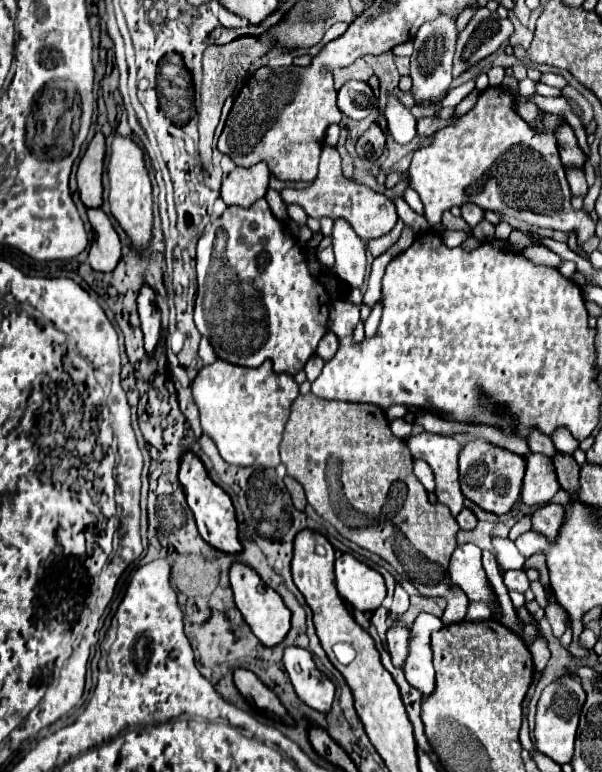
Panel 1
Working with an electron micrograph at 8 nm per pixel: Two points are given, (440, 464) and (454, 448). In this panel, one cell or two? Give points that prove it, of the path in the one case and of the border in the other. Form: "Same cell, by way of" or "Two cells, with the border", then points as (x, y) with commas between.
Same cell, by way of (447, 457)

